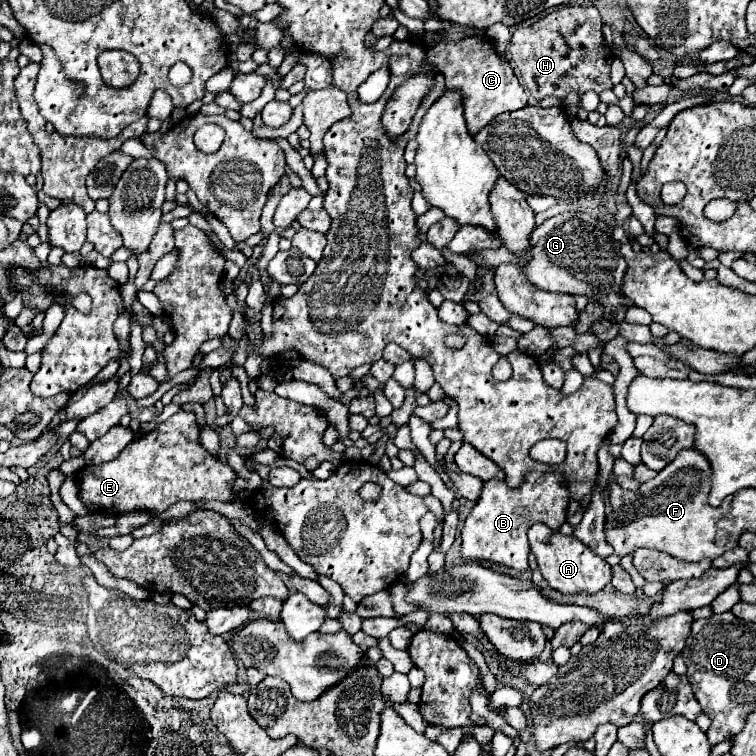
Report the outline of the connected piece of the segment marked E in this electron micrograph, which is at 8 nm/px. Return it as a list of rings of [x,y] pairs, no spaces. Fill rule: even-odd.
[[[178,412],[166,422],[158,424],[146,436],[134,438],[116,460],[102,466],[84,466],[78,472],[80,500],[96,504],[106,514],[124,514],[132,510],[164,512],[180,500],[222,500],[232,502],[236,472],[216,460],[200,446],[200,432],[194,412]]]

